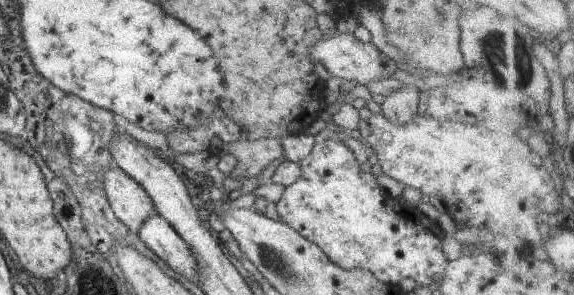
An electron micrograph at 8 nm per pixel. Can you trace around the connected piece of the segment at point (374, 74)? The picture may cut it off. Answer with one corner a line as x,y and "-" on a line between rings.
338,33
331,38
319,39
319,42
311,48
311,56
315,62
321,62
333,77
363,84
363,86
367,86
369,82
391,78
398,68
391,58
379,51
375,44
357,40
354,33

